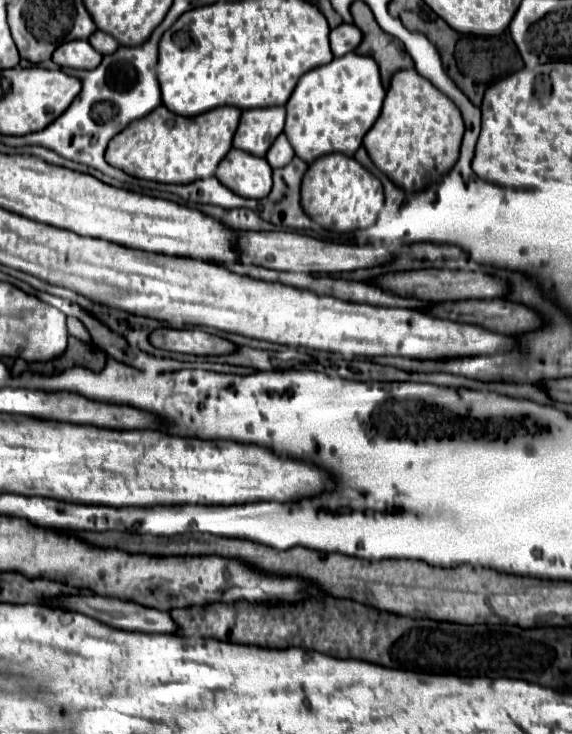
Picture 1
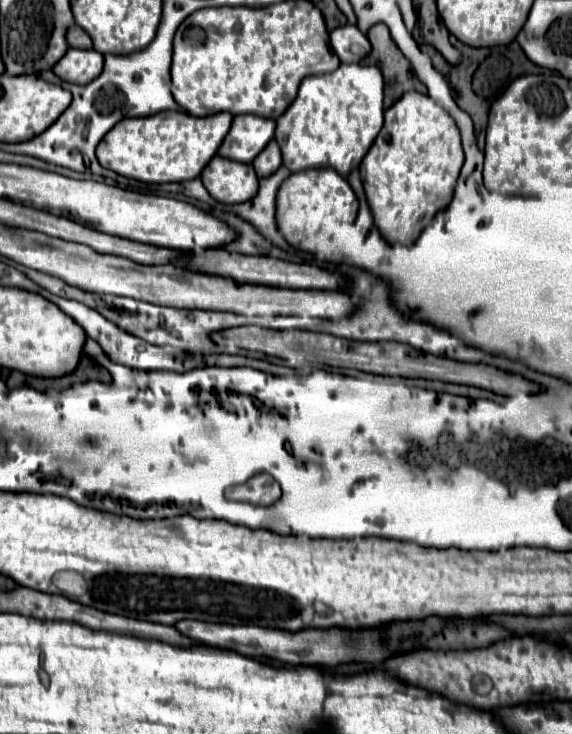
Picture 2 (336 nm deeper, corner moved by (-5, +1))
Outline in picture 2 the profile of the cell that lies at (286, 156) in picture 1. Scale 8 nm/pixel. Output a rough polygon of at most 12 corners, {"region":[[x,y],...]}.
{"region":[[272,139],[254,159],[258,177],[268,177],[282,165],[278,143]]}

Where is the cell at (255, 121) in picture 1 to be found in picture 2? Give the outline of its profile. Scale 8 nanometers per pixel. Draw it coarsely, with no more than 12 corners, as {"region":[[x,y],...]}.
{"region":[[256,115],[234,117],[218,155],[252,163],[274,137],[276,123]]}

